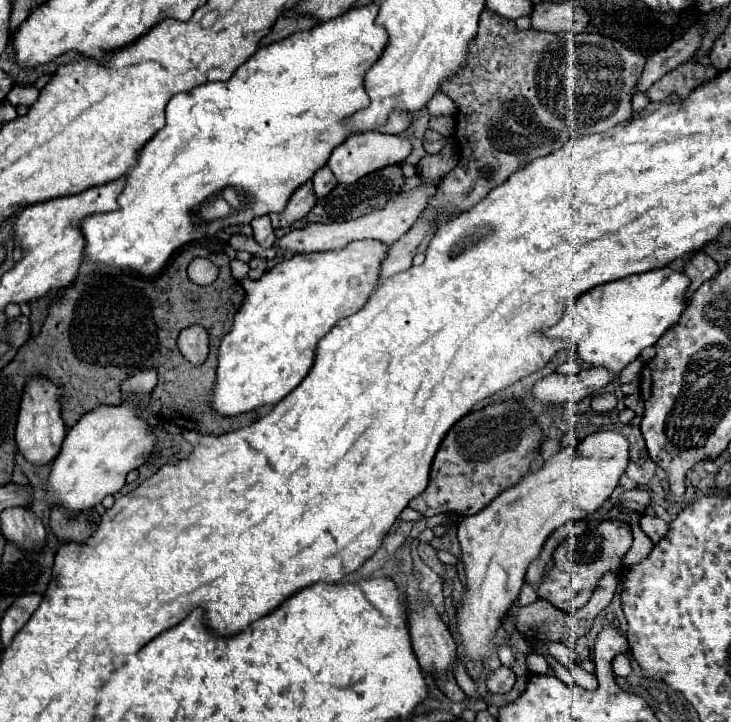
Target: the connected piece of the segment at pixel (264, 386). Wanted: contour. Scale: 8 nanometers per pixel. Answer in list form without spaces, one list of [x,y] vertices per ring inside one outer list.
[[[361,240],[351,242],[339,252],[297,254],[273,266],[259,280],[251,280],[249,276],[245,276],[241,284],[245,288],[247,298],[235,316],[233,330],[223,338],[219,348],[217,384],[211,396],[213,408],[223,416],[237,416],[261,408],[265,404],[277,404],[291,390],[295,390],[313,366],[317,342],[341,318],[347,318],[349,314],[355,314],[365,306],[379,282],[381,262],[387,258],[387,252],[389,246],[379,240]]]

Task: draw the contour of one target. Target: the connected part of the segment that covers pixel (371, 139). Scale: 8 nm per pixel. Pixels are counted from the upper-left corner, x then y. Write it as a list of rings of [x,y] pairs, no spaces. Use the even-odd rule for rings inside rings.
[[[363,132],[363,134],[353,134],[349,136],[339,148],[333,150],[329,158],[329,168],[335,174],[335,178],[343,184],[357,182],[369,172],[381,170],[385,166],[401,164],[407,156],[411,154],[411,142],[405,136],[389,136],[389,134],[379,134],[379,132]]]

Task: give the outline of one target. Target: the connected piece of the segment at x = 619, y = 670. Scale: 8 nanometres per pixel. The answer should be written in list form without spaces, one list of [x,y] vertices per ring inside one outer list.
[[[617,654],[613,658],[613,672],[615,672],[615,676],[621,676],[621,678],[627,678],[629,676],[631,662],[629,662],[629,656],[627,654]]]

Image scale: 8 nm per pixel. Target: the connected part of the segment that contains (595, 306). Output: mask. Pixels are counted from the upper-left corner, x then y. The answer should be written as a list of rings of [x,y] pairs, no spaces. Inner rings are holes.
[[[669,266],[595,286],[581,294],[569,306],[563,320],[545,330],[545,336],[571,340],[583,362],[589,366],[605,366],[609,372],[619,374],[641,354],[641,350],[653,346],[669,328],[677,326],[687,308],[685,292],[689,286],[689,276],[683,270],[673,270]]]

